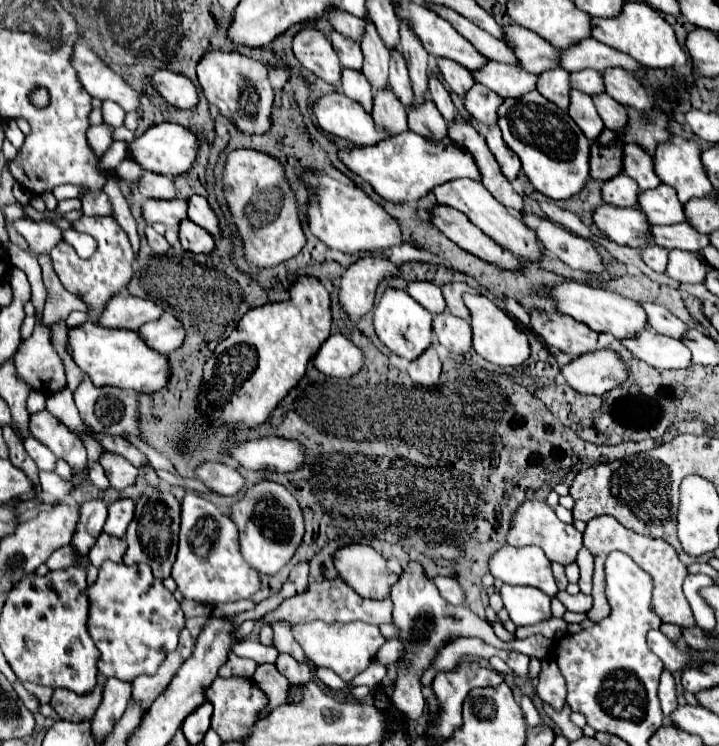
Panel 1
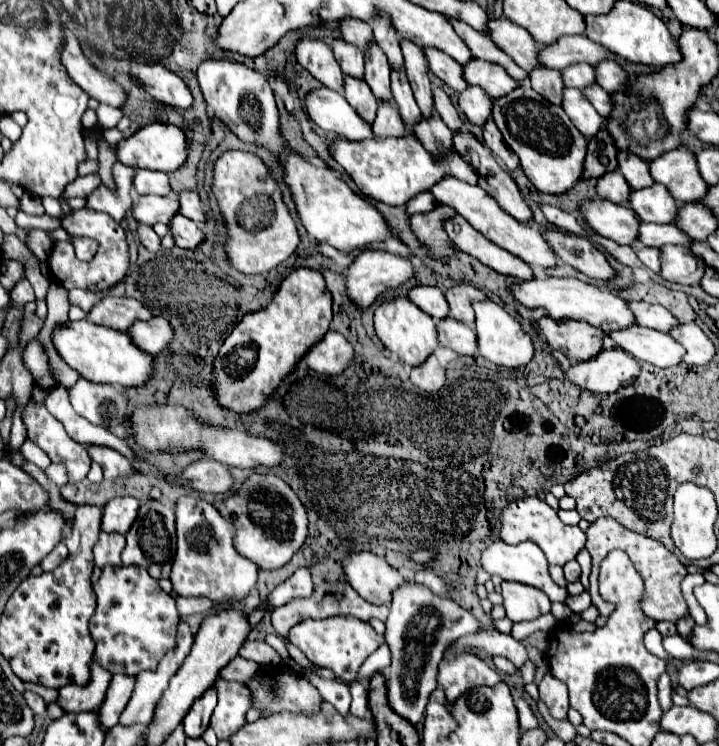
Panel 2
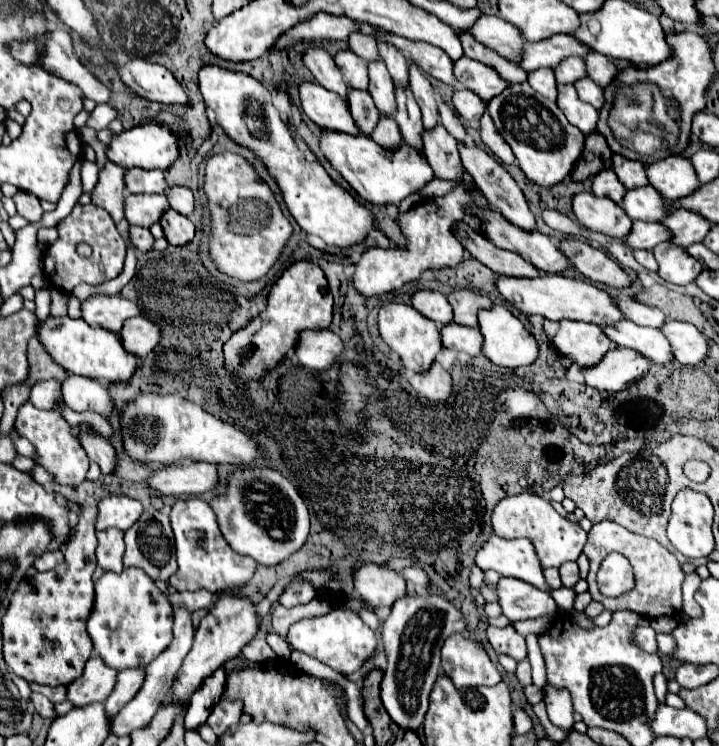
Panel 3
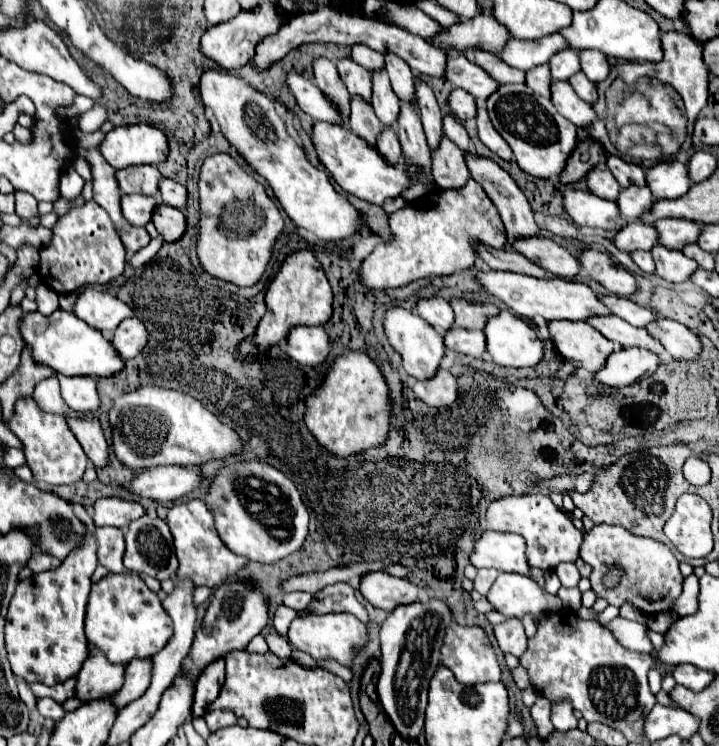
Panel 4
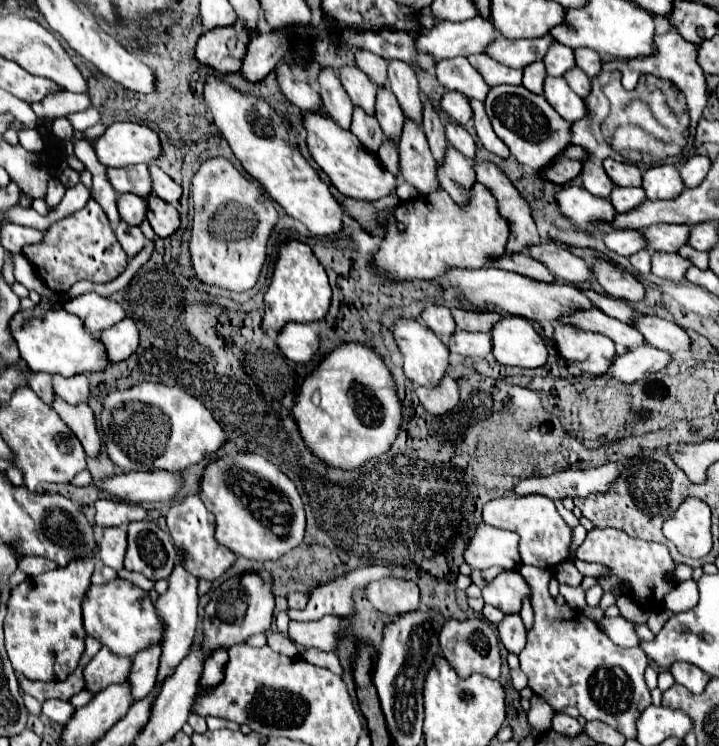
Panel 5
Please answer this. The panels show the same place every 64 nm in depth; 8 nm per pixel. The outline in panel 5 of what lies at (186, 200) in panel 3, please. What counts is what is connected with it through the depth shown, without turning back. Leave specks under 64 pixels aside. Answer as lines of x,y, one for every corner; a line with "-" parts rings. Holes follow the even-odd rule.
150,164
150,172
152,172
152,182
154,182
154,194
158,198
162,198
164,202
178,208
180,206
180,196
182,196
182,186
176,184
168,174
164,174
154,164

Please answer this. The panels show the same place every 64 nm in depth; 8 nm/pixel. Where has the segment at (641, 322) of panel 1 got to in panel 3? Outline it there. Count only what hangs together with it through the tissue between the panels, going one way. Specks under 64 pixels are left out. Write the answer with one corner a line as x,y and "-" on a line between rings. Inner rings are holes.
562,274
542,276
542,278
500,276
498,290
508,302
512,302
524,314
540,314
548,320
566,318
566,320
592,322
596,326
614,326
616,322
620,322
624,318
622,310
616,304
616,298
612,298
606,290
600,290
584,280
578,280
578,278
566,278

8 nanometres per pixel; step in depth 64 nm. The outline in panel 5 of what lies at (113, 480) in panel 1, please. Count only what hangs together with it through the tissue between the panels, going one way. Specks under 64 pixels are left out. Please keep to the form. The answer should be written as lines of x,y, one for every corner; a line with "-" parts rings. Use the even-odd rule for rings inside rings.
54,400
52,406
58,416
68,424
68,428
78,436
78,440
84,446
86,456
90,458
98,458
100,450
102,450
102,440
98,436
98,426
96,426
96,418
90,406
86,404
78,404
78,406
70,406
64,400

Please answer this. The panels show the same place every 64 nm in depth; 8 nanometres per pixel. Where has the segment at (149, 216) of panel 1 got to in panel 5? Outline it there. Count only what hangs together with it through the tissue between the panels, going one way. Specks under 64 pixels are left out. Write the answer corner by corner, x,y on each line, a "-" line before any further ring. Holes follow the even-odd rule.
120,194
118,212
124,222
128,222
132,226
140,226
148,214
148,200
140,198
140,196
132,196
132,194

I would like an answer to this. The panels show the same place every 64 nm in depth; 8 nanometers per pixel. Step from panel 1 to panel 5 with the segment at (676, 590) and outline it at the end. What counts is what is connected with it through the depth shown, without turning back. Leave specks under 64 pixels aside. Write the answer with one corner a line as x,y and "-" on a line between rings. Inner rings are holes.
594,528
588,532
582,546
576,550
576,558
584,562
598,562
608,568
606,576
600,576
600,586
604,592
618,594
622,590
630,590
638,604
652,610
664,606
666,596
674,590
672,574
676,562
672,560
668,548
658,542
648,542
640,538
626,536
626,532
616,528

